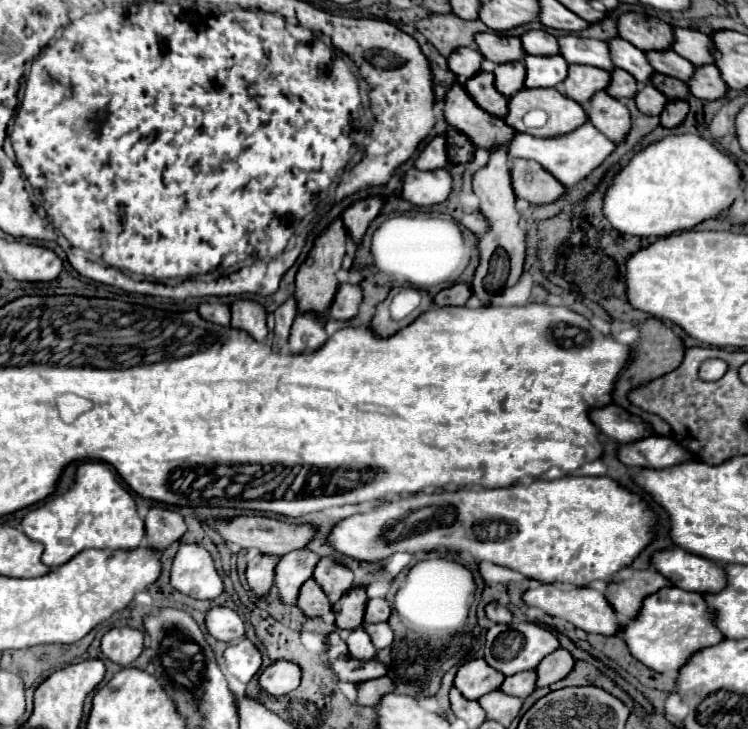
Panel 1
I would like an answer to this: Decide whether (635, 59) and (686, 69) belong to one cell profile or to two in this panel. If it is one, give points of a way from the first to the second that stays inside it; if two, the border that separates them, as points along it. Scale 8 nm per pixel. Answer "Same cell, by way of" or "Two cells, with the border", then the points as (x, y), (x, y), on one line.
Two cells, with the border (645, 52), (645, 54), (647, 55), (648, 63), (651, 63), (651, 66), (655, 68), (655, 72)

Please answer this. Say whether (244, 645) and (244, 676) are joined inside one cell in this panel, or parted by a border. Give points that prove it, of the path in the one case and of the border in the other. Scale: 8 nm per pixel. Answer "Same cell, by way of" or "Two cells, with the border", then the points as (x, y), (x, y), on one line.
Same cell, by way of (243, 660)

